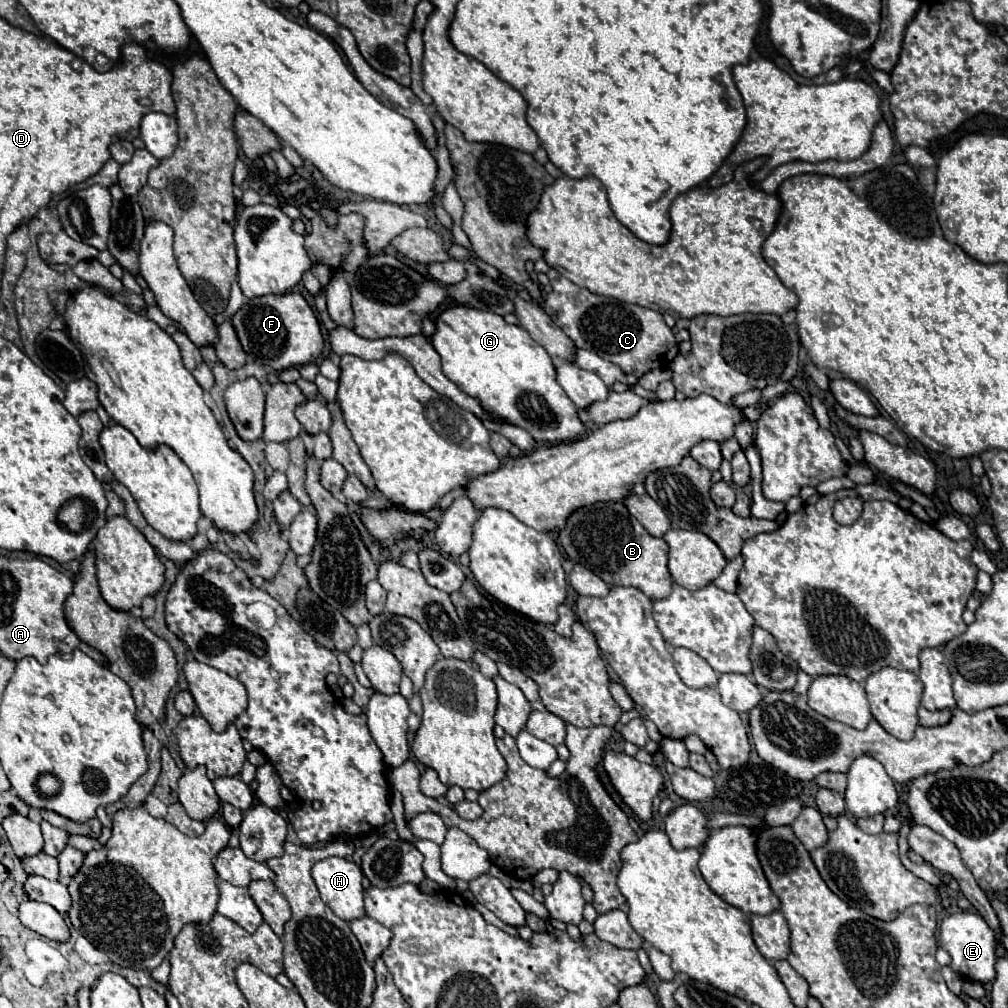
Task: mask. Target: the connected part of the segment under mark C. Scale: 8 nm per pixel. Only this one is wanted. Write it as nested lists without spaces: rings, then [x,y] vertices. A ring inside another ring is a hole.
[[[553,268],[547,272],[547,276],[553,290],[547,294],[543,310],[573,340],[577,348],[591,350],[617,364],[625,374],[633,374],[637,378],[653,368],[667,368],[677,356],[679,348],[675,336],[665,324],[661,312],[591,294],[589,290],[575,286]]]

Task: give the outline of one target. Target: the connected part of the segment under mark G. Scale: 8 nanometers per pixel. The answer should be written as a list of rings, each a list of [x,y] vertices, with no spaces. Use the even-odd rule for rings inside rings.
[[[453,306],[437,318],[437,332],[431,338],[431,344],[443,360],[443,374],[453,384],[457,384],[467,396],[477,398],[481,402],[481,408],[495,420],[527,430],[535,438],[535,442],[541,444],[575,440],[575,436],[579,438],[585,432],[585,424],[579,420],[577,406],[557,384],[551,356],[523,328],[507,324],[501,316],[493,312],[483,312],[467,306]]]

